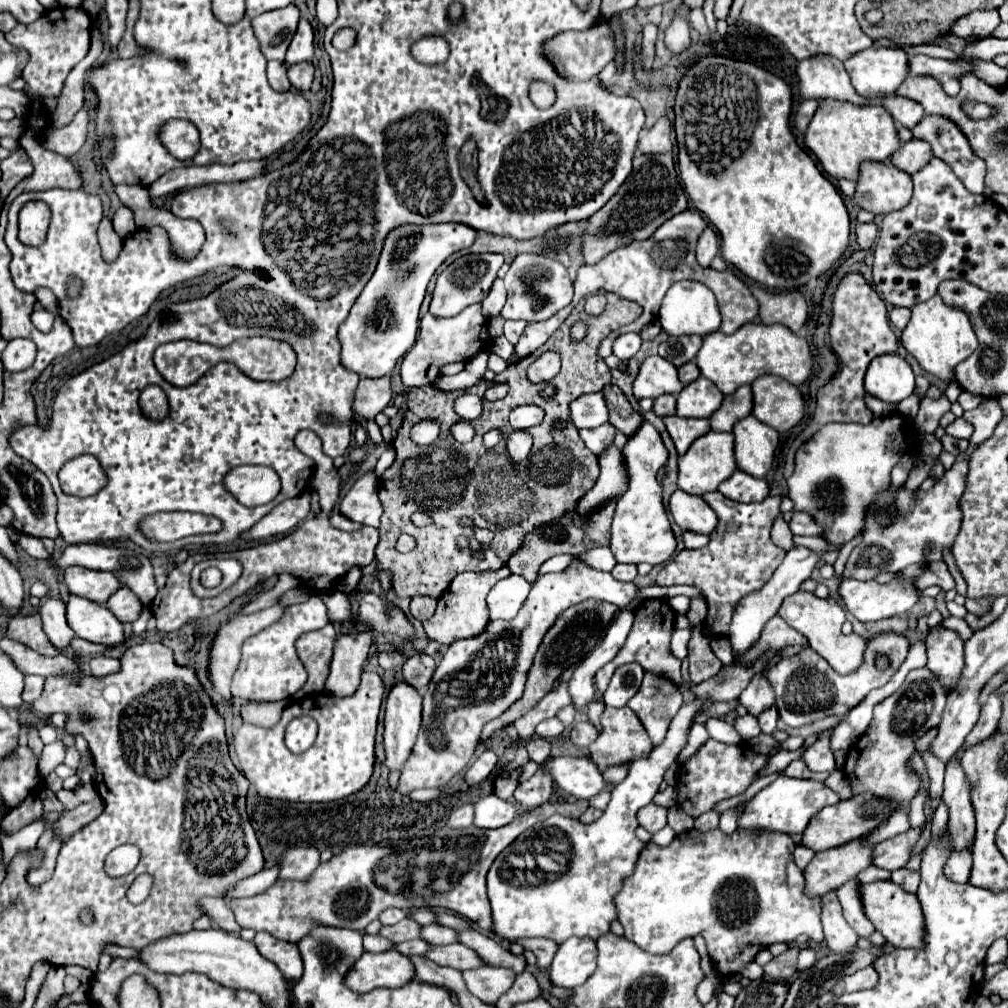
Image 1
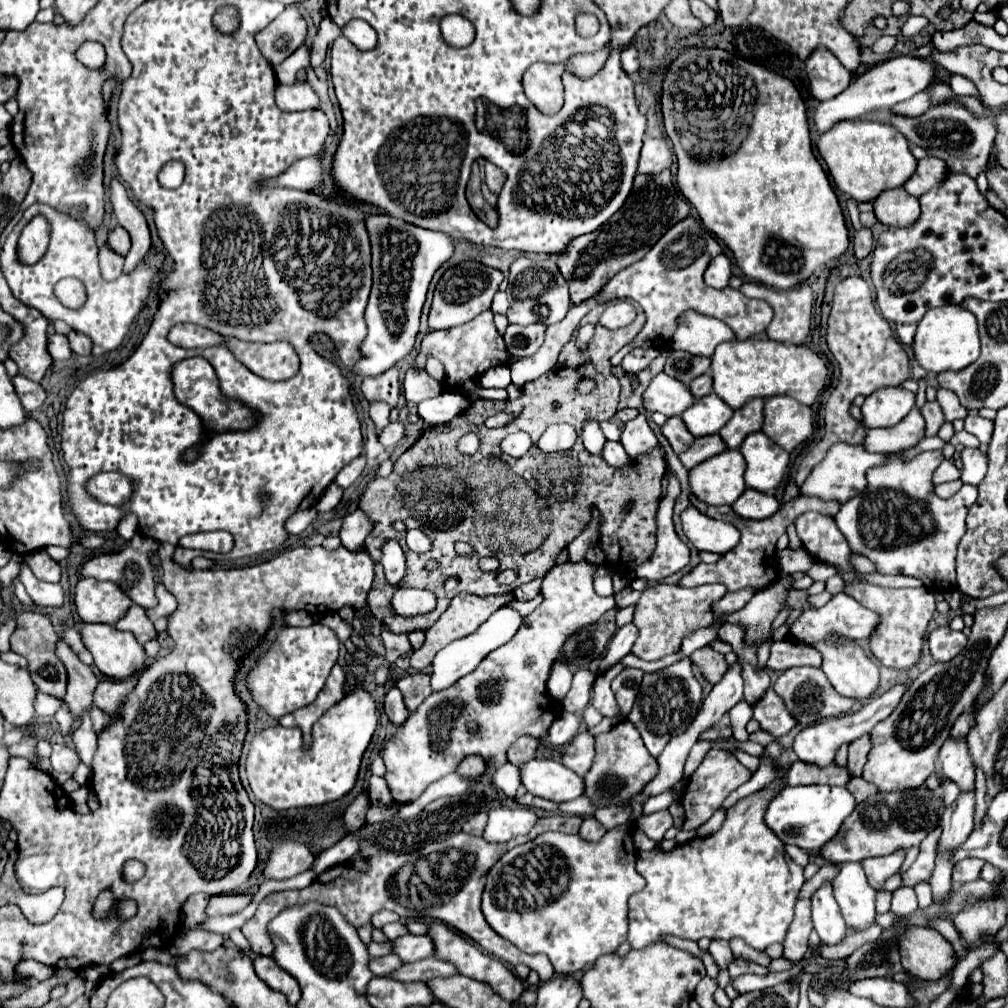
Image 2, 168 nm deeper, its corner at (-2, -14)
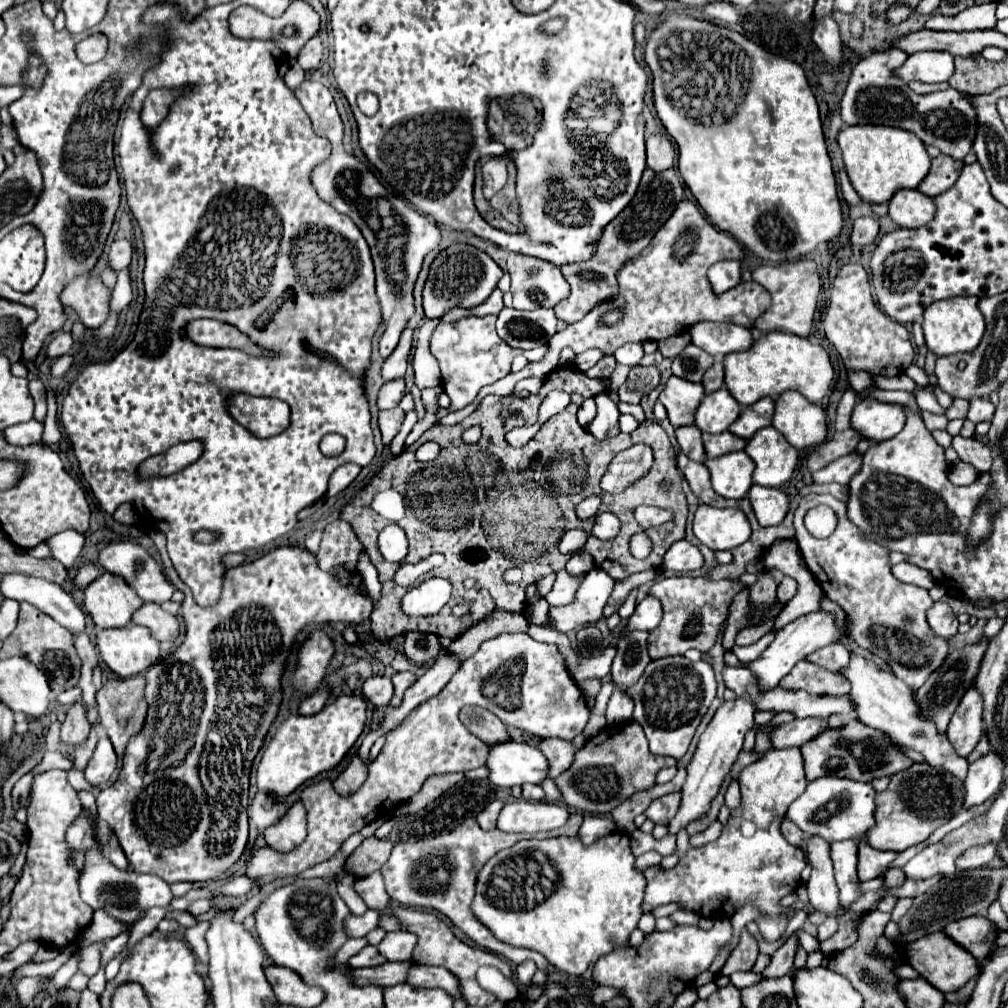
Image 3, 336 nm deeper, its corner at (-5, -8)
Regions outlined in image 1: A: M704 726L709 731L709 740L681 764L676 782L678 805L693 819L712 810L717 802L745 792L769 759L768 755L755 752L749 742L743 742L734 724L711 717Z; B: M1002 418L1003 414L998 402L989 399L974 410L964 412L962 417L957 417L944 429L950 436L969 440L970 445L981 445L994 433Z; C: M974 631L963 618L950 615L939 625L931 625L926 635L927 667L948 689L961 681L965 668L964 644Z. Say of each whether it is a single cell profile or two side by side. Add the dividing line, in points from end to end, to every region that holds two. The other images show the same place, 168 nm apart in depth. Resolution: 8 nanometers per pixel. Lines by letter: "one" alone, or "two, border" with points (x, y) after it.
A: two, border (709, 737), (730, 744), (742, 742)
B: two, border (961, 417), (964, 417), (973, 427), (969, 440)
C: two, border (940, 624), (950, 626), (965, 640)

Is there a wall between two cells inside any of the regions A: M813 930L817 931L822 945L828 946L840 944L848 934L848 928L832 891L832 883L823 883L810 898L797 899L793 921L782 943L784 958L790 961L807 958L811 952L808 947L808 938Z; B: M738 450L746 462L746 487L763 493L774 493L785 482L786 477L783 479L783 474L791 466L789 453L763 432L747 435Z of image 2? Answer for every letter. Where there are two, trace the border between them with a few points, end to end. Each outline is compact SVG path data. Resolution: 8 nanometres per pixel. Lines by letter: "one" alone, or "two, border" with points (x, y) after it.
A: two, border (810, 898), (811, 922), (814, 929)
B: one

